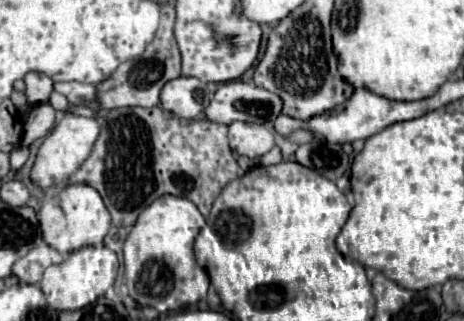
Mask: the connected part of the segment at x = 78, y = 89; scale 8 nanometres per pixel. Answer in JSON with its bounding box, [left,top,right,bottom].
[54,81,98,105]

